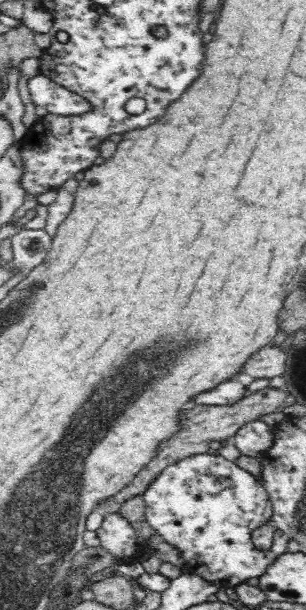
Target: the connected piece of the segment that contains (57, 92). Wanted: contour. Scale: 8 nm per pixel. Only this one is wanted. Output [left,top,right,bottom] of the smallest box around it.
[28,74,90,116]

